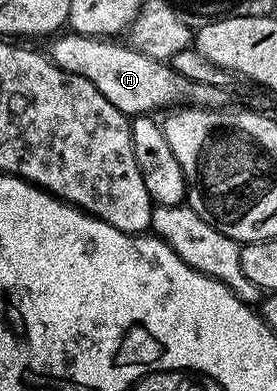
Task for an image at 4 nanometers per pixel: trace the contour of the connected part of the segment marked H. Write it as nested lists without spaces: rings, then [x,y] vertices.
[[[71,33],[68,36],[67,43],[59,38],[54,40],[56,43],[49,50],[51,62],[69,73],[77,73],[77,77],[85,77],[85,81],[95,86],[97,93],[117,105],[125,116],[151,115],[158,107],[171,109],[176,105],[194,105],[212,108],[222,107],[228,102],[228,88],[192,83],[189,77],[171,70],[166,62],[145,57],[145,53],[133,50],[126,42],[94,35]]]

